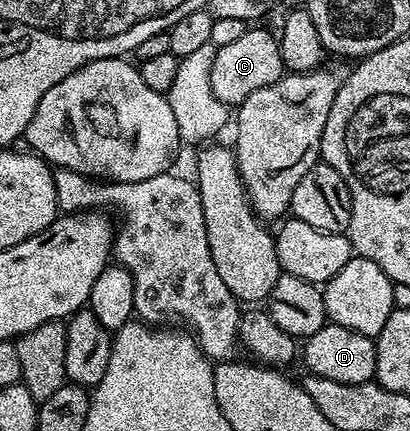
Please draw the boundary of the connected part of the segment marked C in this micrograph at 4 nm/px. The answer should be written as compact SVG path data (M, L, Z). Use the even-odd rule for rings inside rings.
M249 28L245 36L216 49L213 72L209 72L209 84L213 84L213 96L217 96L217 100L221 100L229 108L238 108L245 100L249 100L249 96L253 96L253 92L273 84L284 73L279 40L269 36L263 29Z

